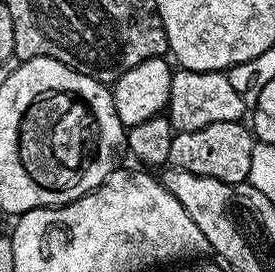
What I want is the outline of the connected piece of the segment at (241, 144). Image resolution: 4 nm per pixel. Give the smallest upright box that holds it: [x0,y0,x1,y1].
[169,122,257,184]

